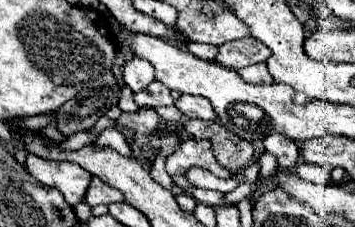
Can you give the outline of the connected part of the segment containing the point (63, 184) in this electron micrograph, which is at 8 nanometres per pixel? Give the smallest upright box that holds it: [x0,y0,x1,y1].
[25,153,91,207]

